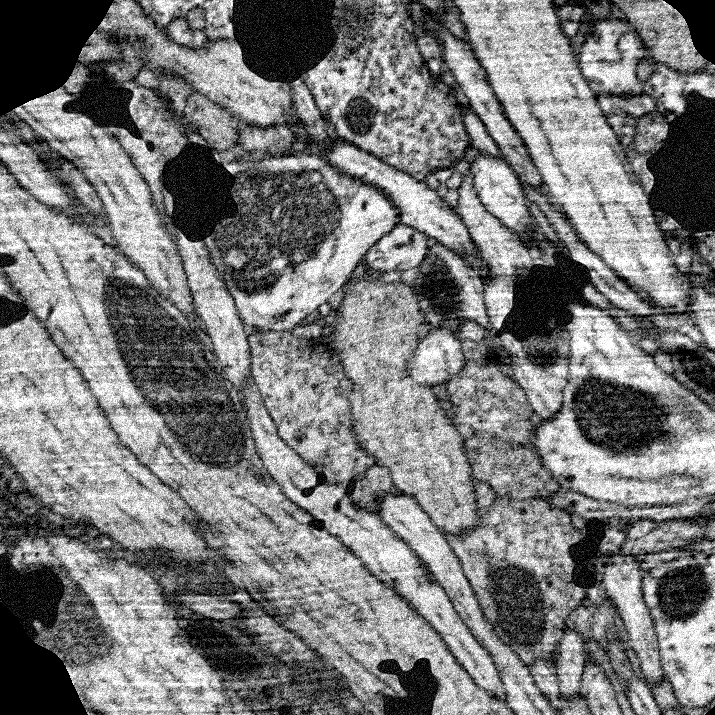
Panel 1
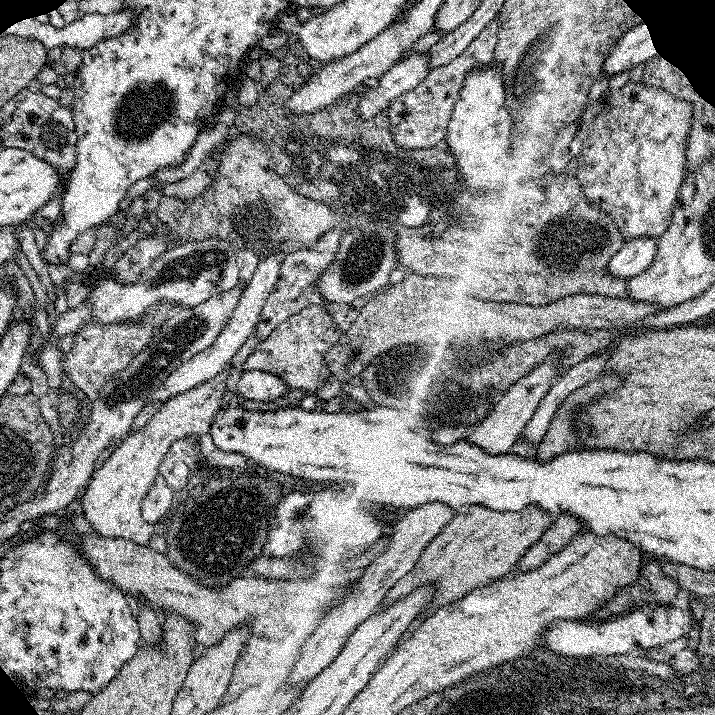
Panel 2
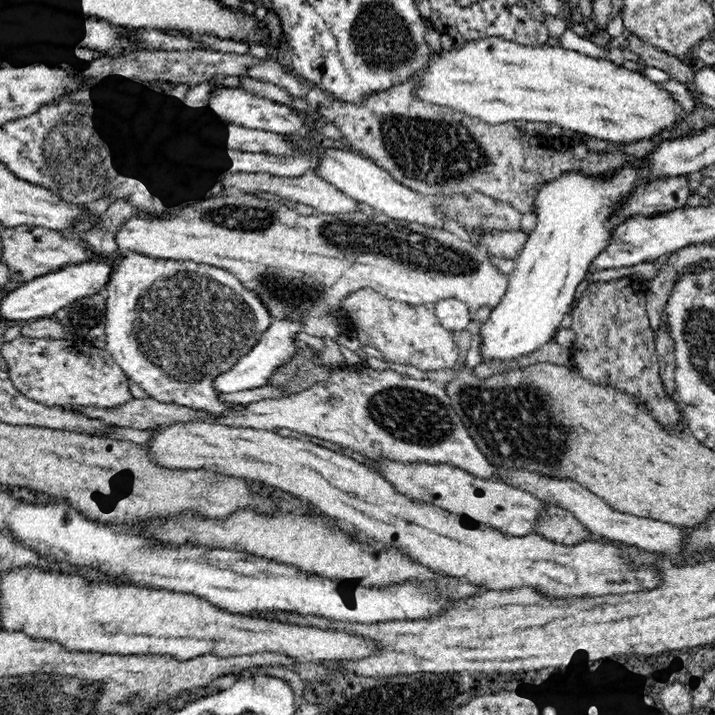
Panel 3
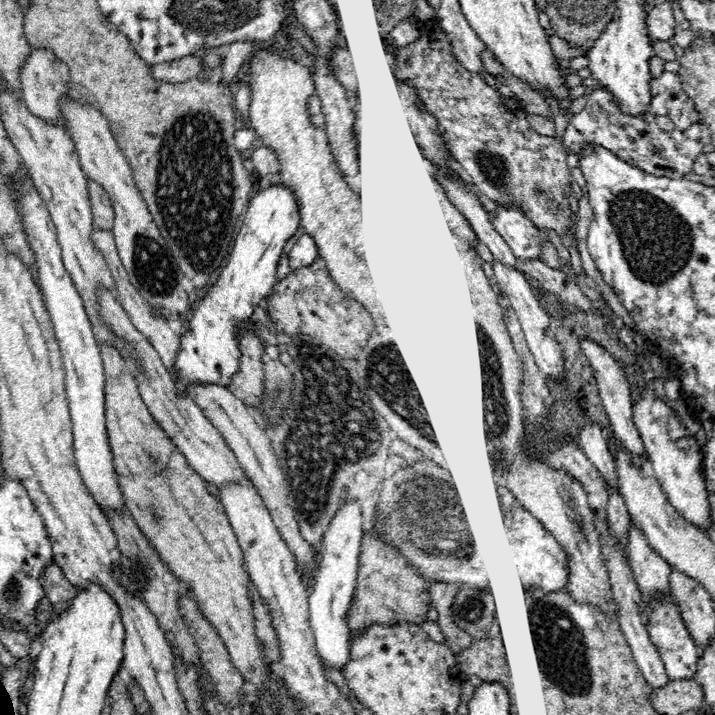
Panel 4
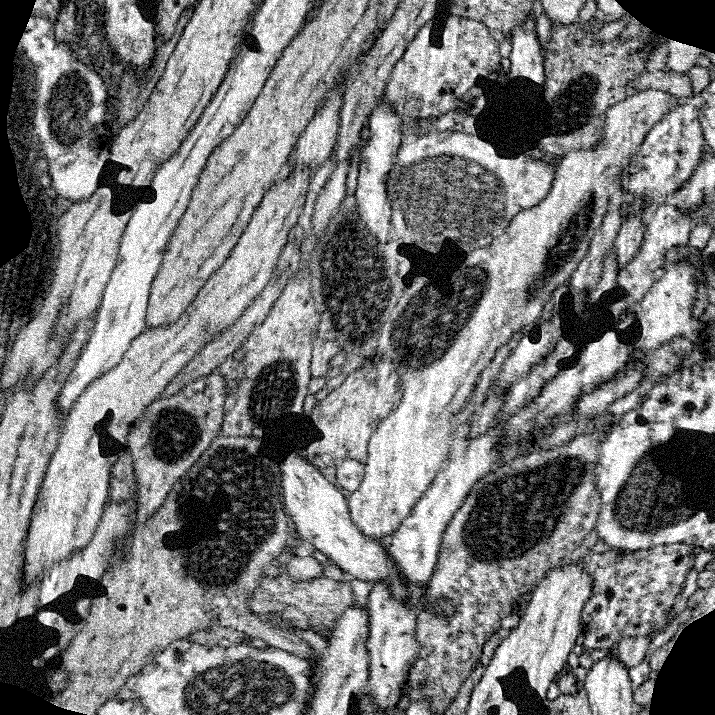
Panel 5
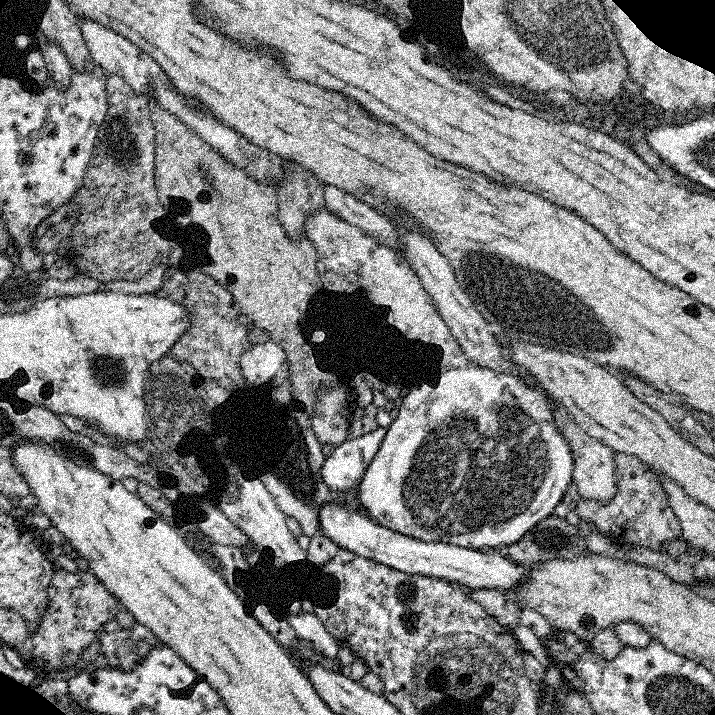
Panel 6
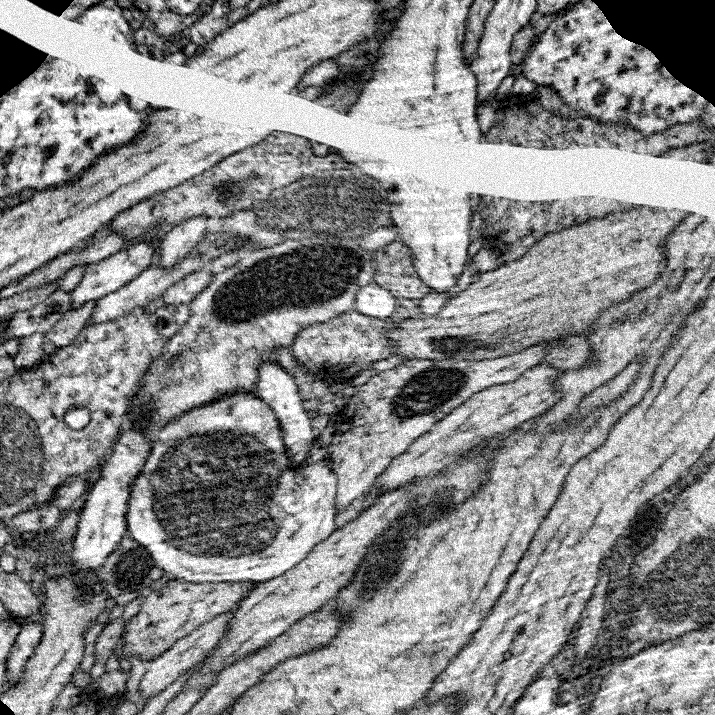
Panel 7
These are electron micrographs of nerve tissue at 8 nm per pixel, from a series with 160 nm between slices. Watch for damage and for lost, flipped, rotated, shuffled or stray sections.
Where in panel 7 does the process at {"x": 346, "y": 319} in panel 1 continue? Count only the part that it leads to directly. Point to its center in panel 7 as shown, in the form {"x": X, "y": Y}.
{"x": 564, "y": 284}

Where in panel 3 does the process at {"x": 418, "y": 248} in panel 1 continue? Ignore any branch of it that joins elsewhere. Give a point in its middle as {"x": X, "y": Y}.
{"x": 249, "y": 373}

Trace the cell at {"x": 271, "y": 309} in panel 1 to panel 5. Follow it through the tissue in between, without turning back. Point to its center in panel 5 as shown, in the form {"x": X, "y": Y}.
{"x": 454, "y": 189}

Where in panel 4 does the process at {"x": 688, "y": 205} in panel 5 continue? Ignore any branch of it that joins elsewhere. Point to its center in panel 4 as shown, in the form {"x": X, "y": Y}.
{"x": 699, "y": 616}

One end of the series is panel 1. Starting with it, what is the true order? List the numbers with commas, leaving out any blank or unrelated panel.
1, 6, 7, 3, 5, 4, 2

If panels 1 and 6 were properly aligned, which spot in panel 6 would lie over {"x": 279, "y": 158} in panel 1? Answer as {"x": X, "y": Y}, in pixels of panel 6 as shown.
{"x": 480, "y": 532}

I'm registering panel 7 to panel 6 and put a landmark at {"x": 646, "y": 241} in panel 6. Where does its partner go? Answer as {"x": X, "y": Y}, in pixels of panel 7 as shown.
{"x": 436, "y": 707}

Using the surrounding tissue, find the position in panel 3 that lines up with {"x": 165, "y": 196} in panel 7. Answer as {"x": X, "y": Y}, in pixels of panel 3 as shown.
{"x": 364, "y": 102}

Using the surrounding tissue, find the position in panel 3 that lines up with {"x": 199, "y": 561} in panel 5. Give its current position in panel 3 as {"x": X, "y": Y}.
{"x": 610, "y": 437}

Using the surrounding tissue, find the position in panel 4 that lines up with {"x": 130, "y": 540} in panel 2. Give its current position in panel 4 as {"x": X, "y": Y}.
{"x": 221, "y": 70}

